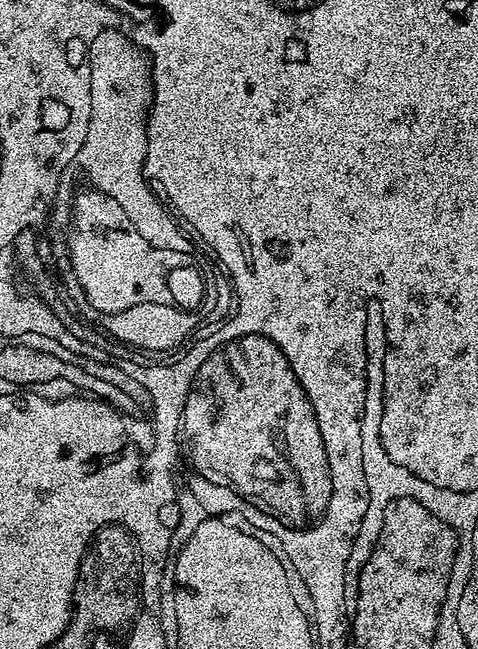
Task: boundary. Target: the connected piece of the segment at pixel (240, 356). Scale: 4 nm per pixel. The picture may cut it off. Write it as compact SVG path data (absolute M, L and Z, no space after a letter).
M240 332L240 336L220 340L220 344L196 364L196 369L192 380L188 380L188 388L184 388L184 400L180 400L180 412L176 412L176 429L171 433L176 439L176 472L180 472L180 480L204 480L204 484L212 484L212 488L224 488L224 492L232 492L240 504L248 504L252 512L260 512L260 516L268 516L272 524L280 524L284 532L320 532L324 520L328 520L328 512L332 512L336 472L332 472L332 456L328 456L328 440L324 440L324 428L320 428L316 404L312 404L308 388L304 388L304 380L300 380L300 372L296 372L296 360L288 356L288 348L284 348L276 336L268 336L268 332Z

